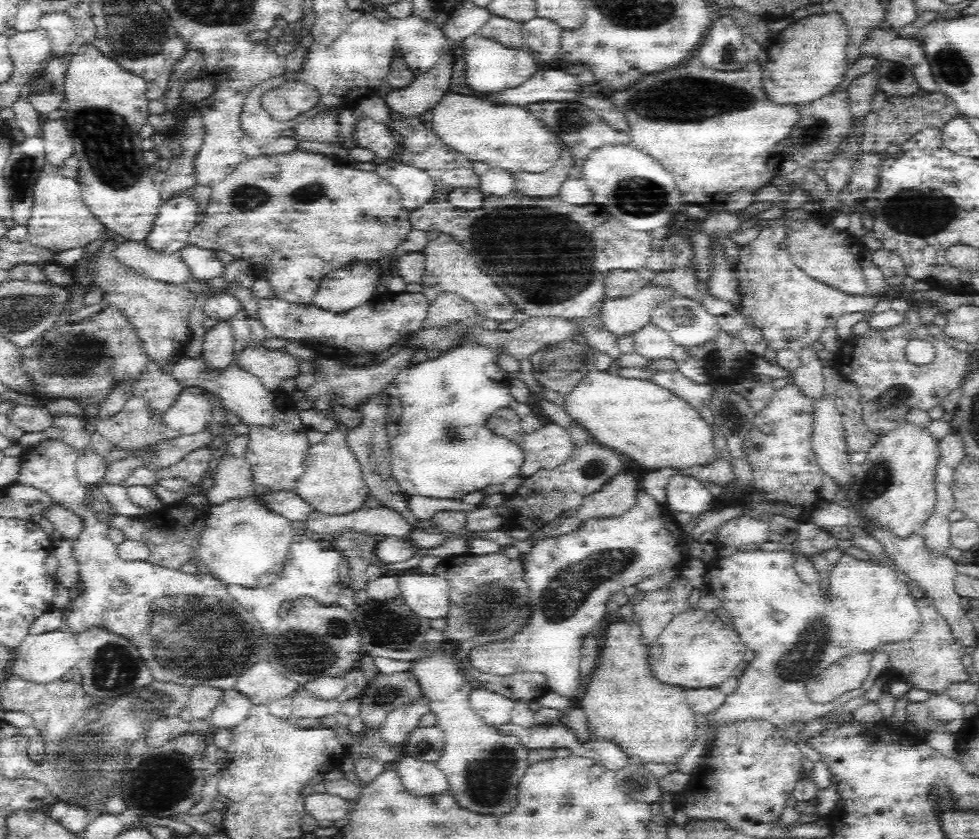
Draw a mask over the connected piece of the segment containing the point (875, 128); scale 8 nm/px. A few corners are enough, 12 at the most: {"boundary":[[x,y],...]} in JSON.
{"boundary":[[940,91],[887,98],[866,119],[862,152],[887,155],[959,116]]}

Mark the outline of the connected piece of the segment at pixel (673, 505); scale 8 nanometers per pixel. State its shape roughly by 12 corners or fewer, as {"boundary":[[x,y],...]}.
{"boundary":[[674,474],[667,508],[698,516],[714,508],[701,480]]}

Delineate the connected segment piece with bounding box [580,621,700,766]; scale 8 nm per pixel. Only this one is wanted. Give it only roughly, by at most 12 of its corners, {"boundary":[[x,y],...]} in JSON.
{"boundary":[[633,621],[608,626],[584,692],[591,738],[678,762],[700,720],[652,678]]}

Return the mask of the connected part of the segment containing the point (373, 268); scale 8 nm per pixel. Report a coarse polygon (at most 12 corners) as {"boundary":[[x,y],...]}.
{"boundary":[[376,264],[334,270],[309,304],[334,313],[373,301]]}

